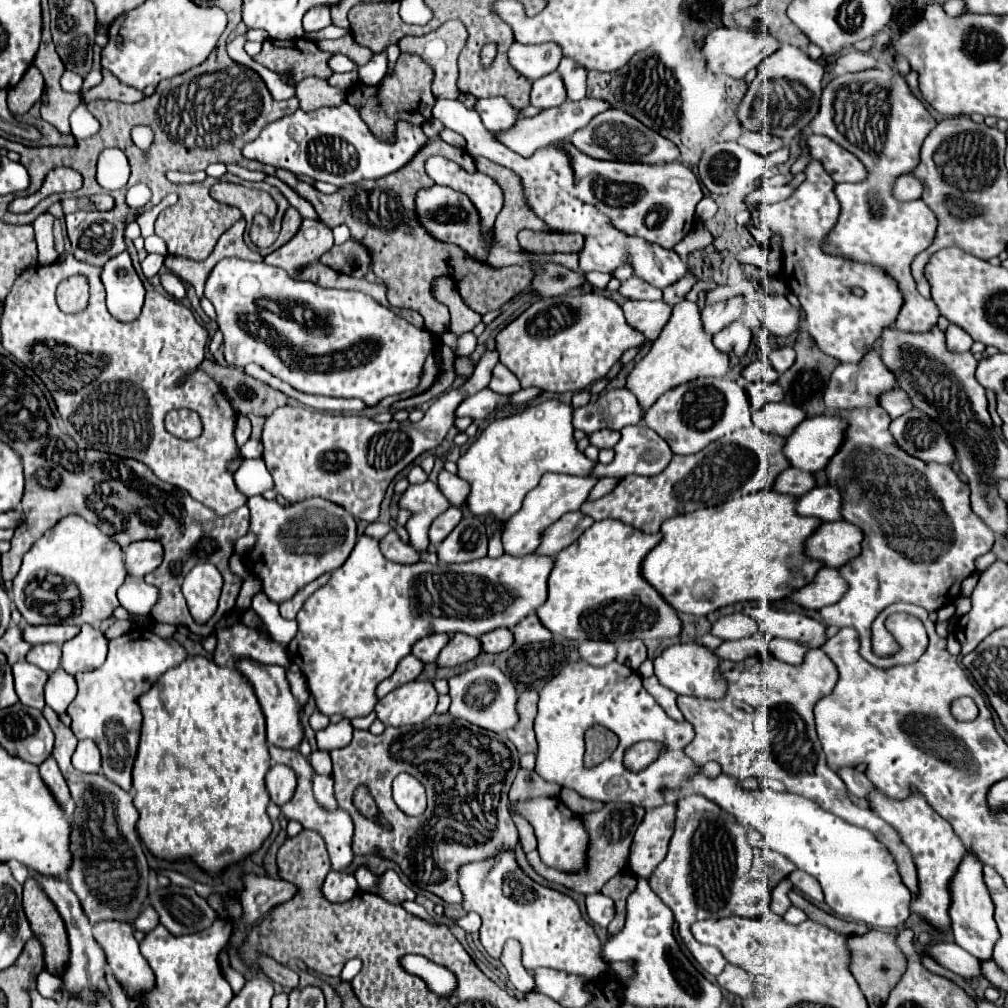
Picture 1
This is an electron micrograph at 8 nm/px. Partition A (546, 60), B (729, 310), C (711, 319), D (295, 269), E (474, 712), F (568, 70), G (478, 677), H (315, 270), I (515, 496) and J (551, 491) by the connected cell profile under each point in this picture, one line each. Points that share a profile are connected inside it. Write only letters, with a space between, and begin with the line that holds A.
A
B C
D H
E G
F
I
J

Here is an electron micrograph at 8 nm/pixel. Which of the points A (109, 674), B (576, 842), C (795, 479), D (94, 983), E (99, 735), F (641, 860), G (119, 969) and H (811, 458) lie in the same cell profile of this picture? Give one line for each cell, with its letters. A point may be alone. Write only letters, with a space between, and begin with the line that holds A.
A E
B
C
D
F
G
H

